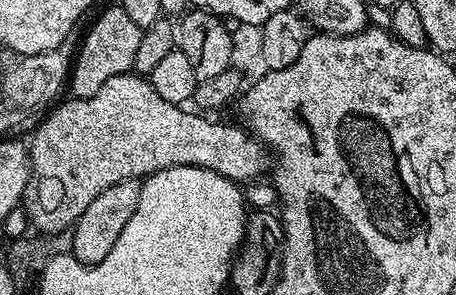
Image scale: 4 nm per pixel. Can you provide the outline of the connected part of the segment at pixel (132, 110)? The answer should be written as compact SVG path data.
M123 72L121 76L110 78L110 82L106 82L106 86L102 86L102 90L98 90L98 94L90 98L66 100L57 103L36 125L30 136L30 167L22 207L28 216L29 225L37 233L69 231L82 210L86 210L86 206L90 206L90 202L94 202L94 198L98 198L102 190L115 186L117 182L150 177L155 172L161 172L163 168L198 166L214 170L228 180L237 182L255 181L269 171L270 160L266 149L251 131L240 126L231 128L228 124L207 120L204 117L207 115L199 111L187 112L187 107L166 102L166 98L162 98L158 90L154 90L151 79L143 75Z

